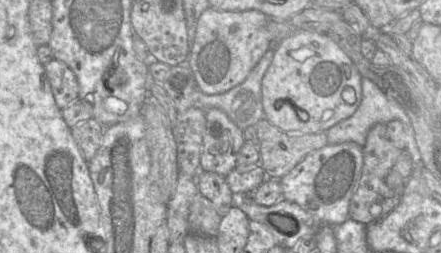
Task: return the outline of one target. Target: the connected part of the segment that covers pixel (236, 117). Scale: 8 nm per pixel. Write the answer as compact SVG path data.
M274 48L269 49L241 84L222 94L206 95L196 90L192 94L193 106L204 110L218 108L243 131L256 125L264 117L261 86L274 52Z

